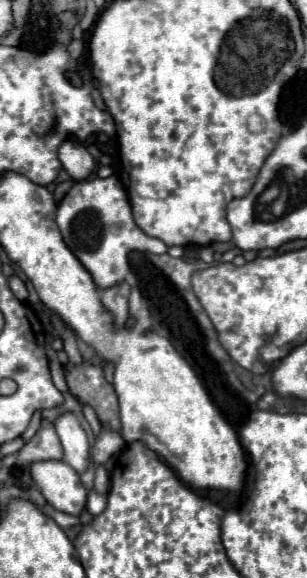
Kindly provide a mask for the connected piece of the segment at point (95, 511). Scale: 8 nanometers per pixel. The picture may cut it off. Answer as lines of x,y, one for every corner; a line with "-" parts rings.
90,490
90,494
88,494
88,512
92,516
98,516
104,508
106,508
106,496

